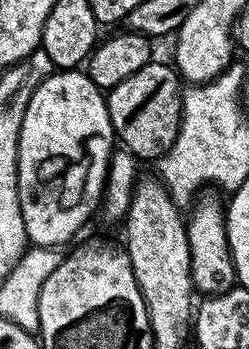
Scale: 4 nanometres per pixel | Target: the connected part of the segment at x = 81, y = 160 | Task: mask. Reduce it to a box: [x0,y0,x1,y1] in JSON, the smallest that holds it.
[18,69,116,248]

